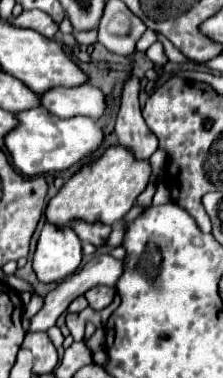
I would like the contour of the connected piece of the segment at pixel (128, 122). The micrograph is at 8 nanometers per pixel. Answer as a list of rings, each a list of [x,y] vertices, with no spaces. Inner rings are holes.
[[[131,77],[123,87],[121,109],[115,123],[119,145],[129,149],[135,159],[149,159],[157,151],[157,137],[149,131],[139,107],[139,79]]]

